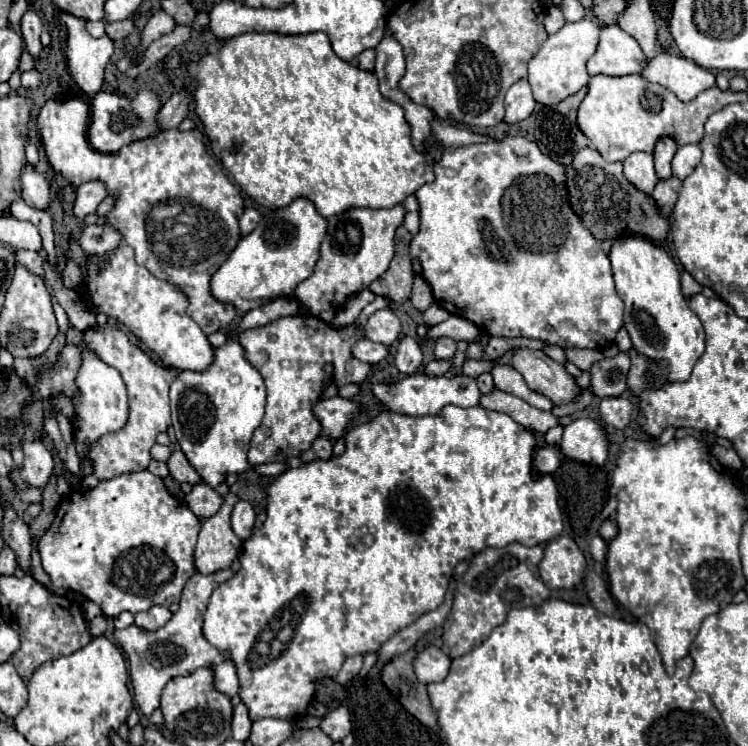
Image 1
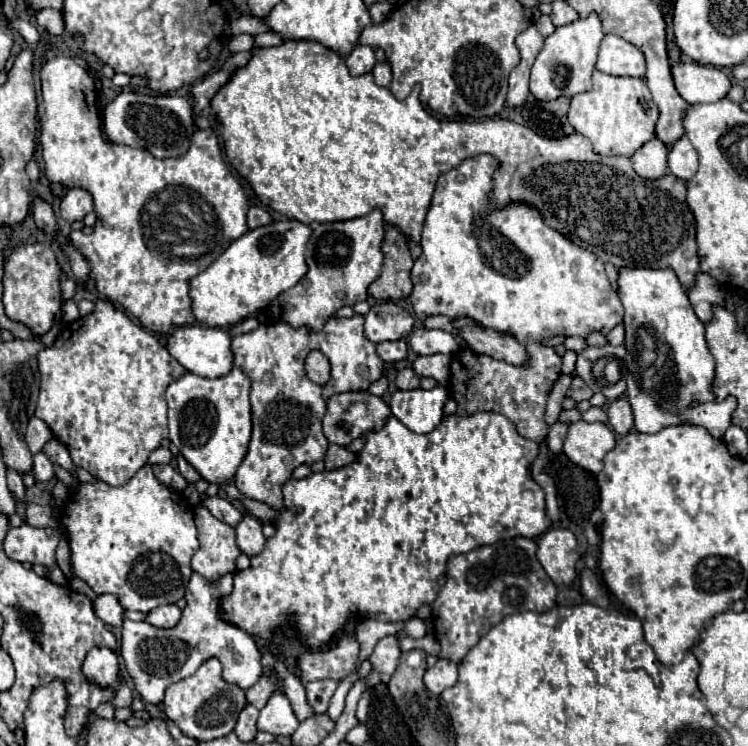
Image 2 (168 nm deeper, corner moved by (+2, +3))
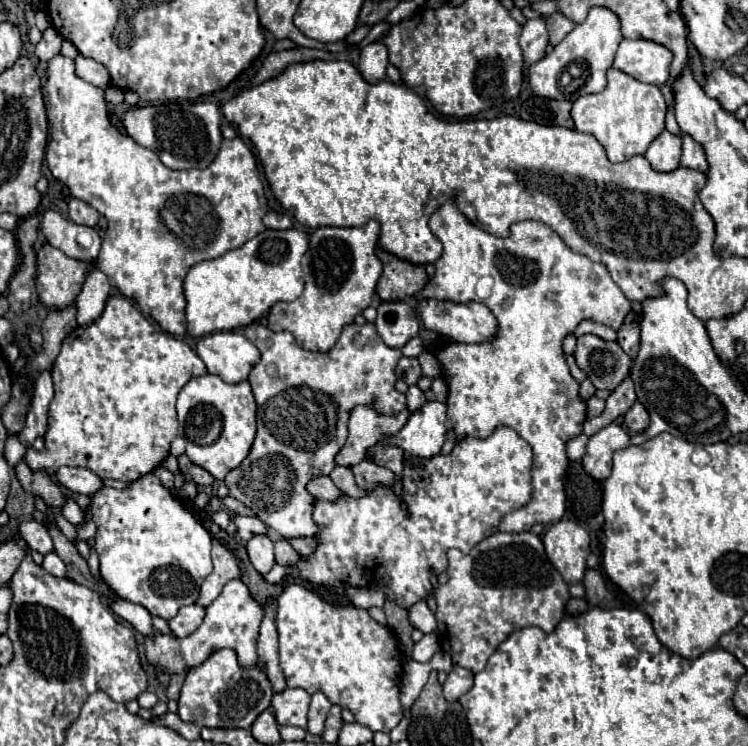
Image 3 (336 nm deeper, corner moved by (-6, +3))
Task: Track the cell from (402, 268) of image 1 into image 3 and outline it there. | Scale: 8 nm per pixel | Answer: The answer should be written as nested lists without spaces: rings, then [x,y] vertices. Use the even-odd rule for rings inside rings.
[[[380,248],[376,250],[376,256],[384,264],[382,278],[378,280],[378,286],[376,286],[380,300],[396,302],[408,296],[418,296],[422,292],[422,288],[428,282],[428,274],[424,266],[416,266],[406,260],[400,260]]]

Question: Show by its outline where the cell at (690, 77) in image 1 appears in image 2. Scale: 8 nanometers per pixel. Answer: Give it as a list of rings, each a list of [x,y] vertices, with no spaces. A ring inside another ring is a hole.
[[[680,62],[672,66],[672,78],[678,94],[688,104],[716,102],[724,98],[732,86],[722,70],[696,62]]]

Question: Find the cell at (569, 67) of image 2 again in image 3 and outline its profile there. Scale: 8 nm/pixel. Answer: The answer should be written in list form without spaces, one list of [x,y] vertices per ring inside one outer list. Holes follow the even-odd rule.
[[[592,8],[582,24],[552,48],[552,52],[528,68],[528,82],[532,92],[552,100],[578,100],[580,96],[602,92],[606,88],[606,70],[612,66],[618,44],[624,40],[620,32],[620,18],[608,8]]]

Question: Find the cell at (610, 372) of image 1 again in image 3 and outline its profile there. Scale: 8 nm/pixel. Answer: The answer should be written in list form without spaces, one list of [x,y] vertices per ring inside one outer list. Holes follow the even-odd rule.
[[[594,334],[578,338],[574,358],[598,390],[610,392],[630,374],[632,366],[632,360],[618,346],[618,342],[606,342]]]

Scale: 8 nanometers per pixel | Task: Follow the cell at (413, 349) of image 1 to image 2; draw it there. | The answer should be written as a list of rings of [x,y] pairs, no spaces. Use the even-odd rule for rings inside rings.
[[[400,368],[396,372],[396,386],[400,390],[408,390],[410,386],[420,386],[420,378],[412,368]]]

